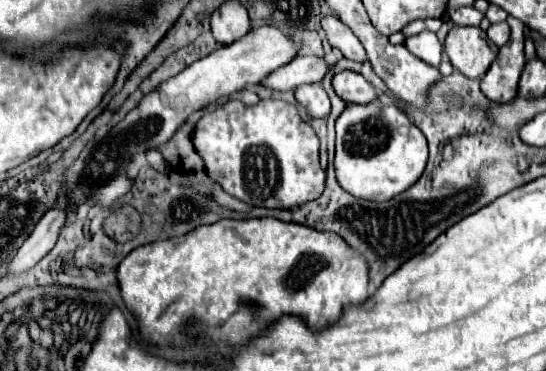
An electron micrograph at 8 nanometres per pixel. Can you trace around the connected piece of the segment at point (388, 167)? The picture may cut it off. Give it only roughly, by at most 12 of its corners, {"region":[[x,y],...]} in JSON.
{"region":[[348,105],[336,179],[392,199],[420,179],[428,145],[396,105]]}

